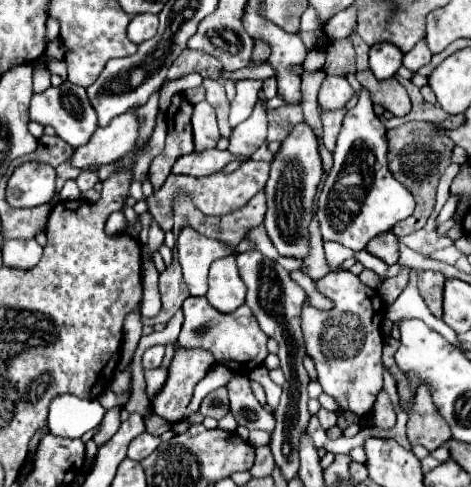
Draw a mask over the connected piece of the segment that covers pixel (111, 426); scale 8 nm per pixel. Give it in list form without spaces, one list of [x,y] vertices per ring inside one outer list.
[[[112,407],[112,409],[106,411],[102,423],[98,425],[98,433],[92,437],[92,441],[94,441],[96,445],[102,445],[102,441],[108,441],[108,439],[118,431],[120,411],[122,411],[122,407]]]

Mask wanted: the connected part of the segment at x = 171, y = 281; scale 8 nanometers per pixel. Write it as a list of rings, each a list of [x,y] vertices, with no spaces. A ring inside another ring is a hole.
[[[176,247],[173,249],[173,261],[170,267],[167,267],[162,275],[160,275],[160,295],[162,295],[162,309],[160,313],[154,318],[141,317],[143,325],[154,327],[156,324],[166,325],[174,313],[182,307],[184,299],[190,297],[188,289],[186,289],[186,283],[182,279],[182,269],[178,261],[178,252]],[[170,273],[170,275],[166,275]]]

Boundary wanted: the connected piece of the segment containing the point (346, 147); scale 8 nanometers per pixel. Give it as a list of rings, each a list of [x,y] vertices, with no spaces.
[[[362,87],[356,107],[348,109],[338,143],[334,149],[334,167],[324,181],[318,197],[318,219],[324,241],[338,241],[350,249],[364,249],[366,243],[392,229],[414,211],[414,197],[388,171],[386,163],[386,127],[372,111],[370,93]]]

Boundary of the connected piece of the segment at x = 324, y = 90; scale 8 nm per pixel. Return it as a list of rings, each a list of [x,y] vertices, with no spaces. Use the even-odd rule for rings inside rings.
[[[326,75],[318,93],[318,103],[326,109],[338,109],[338,107],[344,107],[352,95],[354,95],[354,89],[344,77]]]

